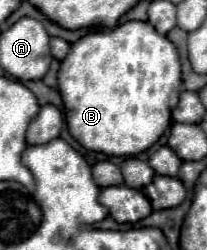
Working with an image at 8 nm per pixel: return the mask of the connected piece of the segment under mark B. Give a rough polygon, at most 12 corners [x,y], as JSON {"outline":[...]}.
{"outline":[[149,22],[89,32],[59,68],[71,136],[137,156],[171,126],[177,48]]}

